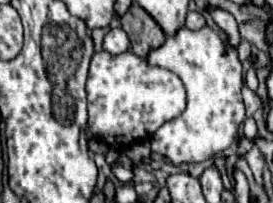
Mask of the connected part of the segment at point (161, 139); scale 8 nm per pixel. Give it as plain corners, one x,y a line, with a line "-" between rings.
182,26
176,34
168,36
158,50
152,50
146,60
152,66
178,74
180,80
184,80
188,94
186,110
152,134
152,150
170,158
172,164
204,162
224,152
234,142
238,126
244,120
244,104
240,96
242,64
238,60
238,52
230,48
220,32
210,26
196,32

